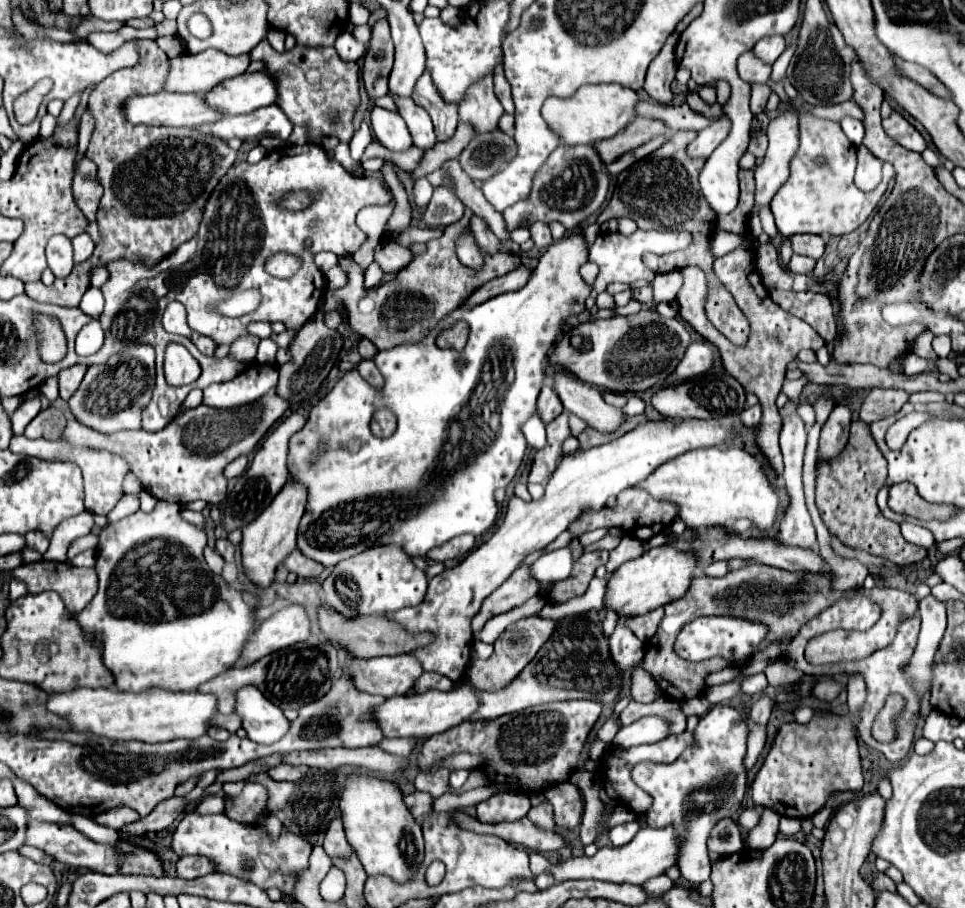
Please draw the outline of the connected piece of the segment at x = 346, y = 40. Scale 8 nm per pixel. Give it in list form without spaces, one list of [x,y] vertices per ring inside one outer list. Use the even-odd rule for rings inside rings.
[[[345,31],[345,33],[341,33],[341,35],[337,37],[335,49],[337,49],[337,53],[339,53],[339,57],[341,57],[343,61],[357,61],[357,59],[363,57],[365,45],[357,43],[357,41],[353,39],[353,35],[351,35],[349,31]]]

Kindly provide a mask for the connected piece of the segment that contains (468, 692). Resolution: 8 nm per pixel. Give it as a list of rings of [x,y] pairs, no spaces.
[[[465,685],[457,691],[427,691],[423,695],[409,693],[399,697],[389,697],[383,705],[375,707],[375,711],[369,713],[369,717],[381,727],[383,737],[417,737],[427,739],[429,735],[443,733],[449,727],[455,727],[463,723],[473,711],[477,711],[479,701],[473,695],[473,687]]]

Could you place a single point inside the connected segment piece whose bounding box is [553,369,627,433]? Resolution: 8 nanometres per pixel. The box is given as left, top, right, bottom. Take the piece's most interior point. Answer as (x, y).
(585, 401)

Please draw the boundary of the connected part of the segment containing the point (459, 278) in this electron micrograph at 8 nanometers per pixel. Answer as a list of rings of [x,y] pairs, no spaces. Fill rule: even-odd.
[[[466,207],[460,221],[445,227],[441,237],[431,239],[427,243],[425,255],[415,257],[391,281],[385,281],[373,289],[365,289],[363,293],[365,303],[367,301],[373,303],[373,309],[369,313],[365,311],[361,313],[363,309],[361,299],[357,301],[357,295],[352,295],[352,288],[347,288],[347,285],[336,289],[327,288],[321,309],[337,311],[339,307],[343,307],[347,311],[351,329],[361,337],[367,337],[369,341],[373,341],[379,347],[379,351],[397,347],[401,343],[423,339],[443,317],[447,317],[451,311],[461,307],[477,287],[481,287],[483,283],[495,277],[503,277],[521,265],[519,255],[499,251],[497,255],[485,255],[485,271],[469,271],[469,267],[461,267],[461,261],[457,259],[457,239],[469,231],[468,222],[471,215],[475,213]]]

